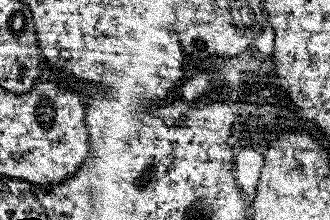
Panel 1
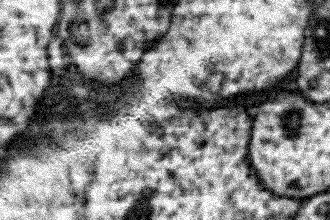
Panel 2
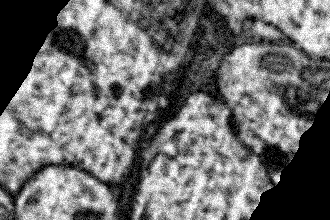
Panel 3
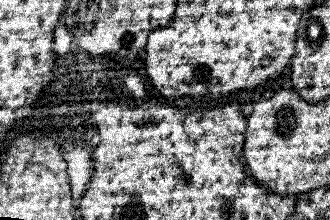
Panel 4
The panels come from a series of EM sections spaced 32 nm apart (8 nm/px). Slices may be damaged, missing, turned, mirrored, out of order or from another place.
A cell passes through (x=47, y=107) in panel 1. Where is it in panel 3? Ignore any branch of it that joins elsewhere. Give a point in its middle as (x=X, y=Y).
(x=63, y=216)

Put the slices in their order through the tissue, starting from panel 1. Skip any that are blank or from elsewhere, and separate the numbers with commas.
1, 4, 2, 3

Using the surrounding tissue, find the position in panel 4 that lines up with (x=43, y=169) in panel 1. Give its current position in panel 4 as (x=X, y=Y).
(x=288, y=174)

